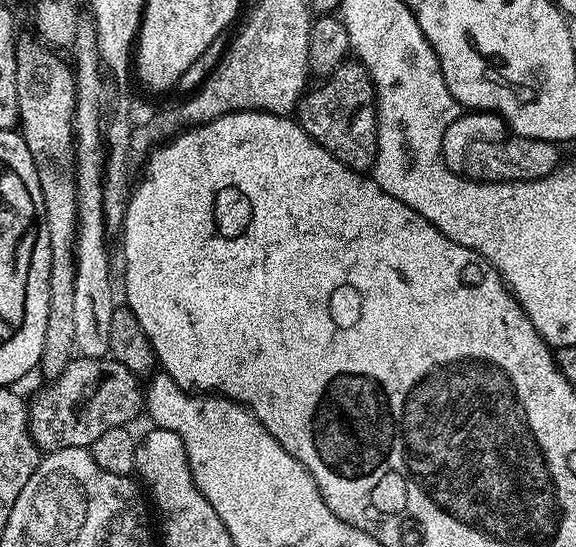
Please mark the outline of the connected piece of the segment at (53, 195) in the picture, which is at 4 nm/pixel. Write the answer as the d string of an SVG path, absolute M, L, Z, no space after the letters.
M21 39L16 46L16 89L18 90L18 110L20 111L20 123L18 125L19 131L24 137L26 146L30 150L30 154L36 159L36 169L38 170L38 182L42 190L42 202L44 203L44 221L46 222L46 238L50 238L50 290L48 291L48 313L46 314L46 342L42 346L42 354L40 355L40 362L38 365L39 375L45 376L45 381L51 382L57 380L66 370L66 366L74 358L75 336L74 336L74 280L76 274L76 258L75 258L75 244L77 235L77 216L78 216L78 202L76 201L76 173L73 168L74 164L74 135L73 135L73 120L75 118L76 110L76 78L71 67L68 68L47 48L44 44L39 44L36 40Z

